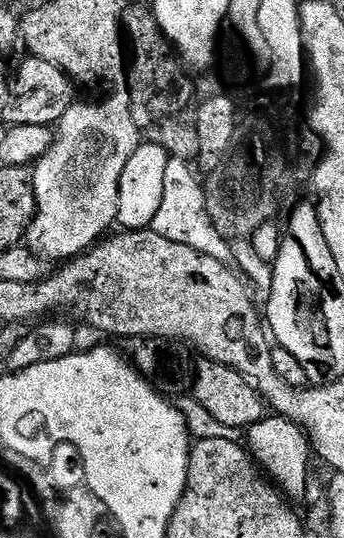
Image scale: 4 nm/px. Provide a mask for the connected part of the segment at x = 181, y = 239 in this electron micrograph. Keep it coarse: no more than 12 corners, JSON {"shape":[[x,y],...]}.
{"shape":[[166,172],[151,229],[226,264],[230,243],[207,216],[192,172]]}

